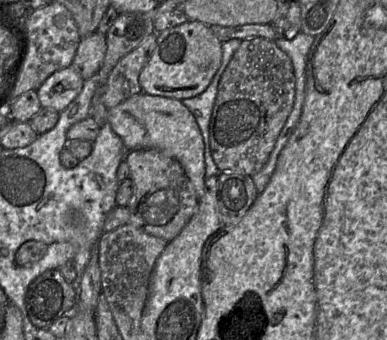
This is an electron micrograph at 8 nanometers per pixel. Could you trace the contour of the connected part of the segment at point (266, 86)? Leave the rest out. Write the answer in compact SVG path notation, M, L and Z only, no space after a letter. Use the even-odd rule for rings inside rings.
M244 39L219 82L209 127L212 158L221 173L255 175L266 164L295 100L290 57L274 41Z

